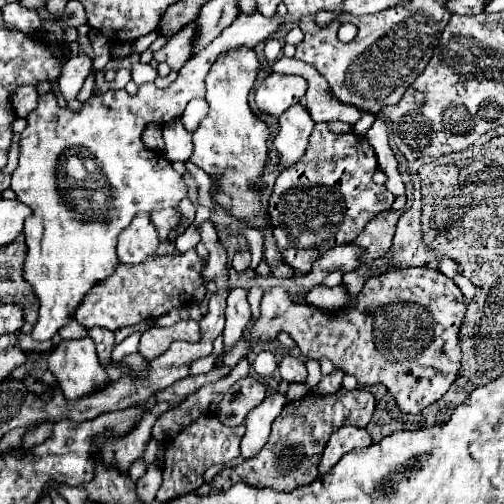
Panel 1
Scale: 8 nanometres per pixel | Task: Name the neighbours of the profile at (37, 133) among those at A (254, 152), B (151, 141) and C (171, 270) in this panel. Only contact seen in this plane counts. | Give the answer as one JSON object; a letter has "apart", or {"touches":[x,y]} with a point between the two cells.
{"A":{"touches":[216,59]},"B":{"touches":[144,143]},"C":{"touches":[92,287]}}

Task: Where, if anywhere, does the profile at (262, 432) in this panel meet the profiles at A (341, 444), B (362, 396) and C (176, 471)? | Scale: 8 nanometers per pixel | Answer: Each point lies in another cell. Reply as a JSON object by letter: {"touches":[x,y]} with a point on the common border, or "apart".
{"A":"apart","B":{"touches":[268,435]},"C":{"touches":[241,438]}}

